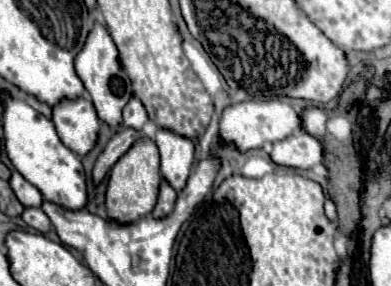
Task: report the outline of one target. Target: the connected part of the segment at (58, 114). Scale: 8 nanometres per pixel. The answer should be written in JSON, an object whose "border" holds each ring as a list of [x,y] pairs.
{"border":[[[87,99],[61,101],[53,107],[53,123],[61,141],[79,157],[85,157],[97,143],[99,117]]]}

